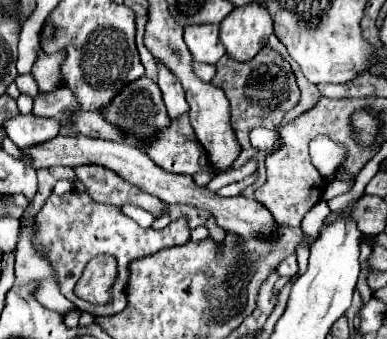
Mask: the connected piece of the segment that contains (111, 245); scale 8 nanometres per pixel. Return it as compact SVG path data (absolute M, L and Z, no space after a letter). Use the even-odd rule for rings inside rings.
M76 190L66 192L64 196L52 194L48 198L48 202L44 204L44 208L38 212L36 222L38 222L38 228L40 228L36 244L40 244L40 248L46 252L48 260L52 262L52 266L54 266L54 270L58 274L62 294L70 302L74 302L76 308L88 310L88 312L92 312L96 316L108 316L108 314L114 314L114 312L122 312L122 308L126 308L124 286L126 286L126 280L128 280L128 274L130 274L128 264L132 260L154 254L154 252L162 250L162 248L166 248L166 246L186 244L190 240L190 230L188 230L186 220L170 222L164 230L140 228L134 220L120 214L120 210L116 206L96 204L88 194L82 194L82 192L76 192ZM98 254L110 254L118 262L118 280L110 290L112 300L108 304L84 302L74 294L74 286L80 280L86 264Z

